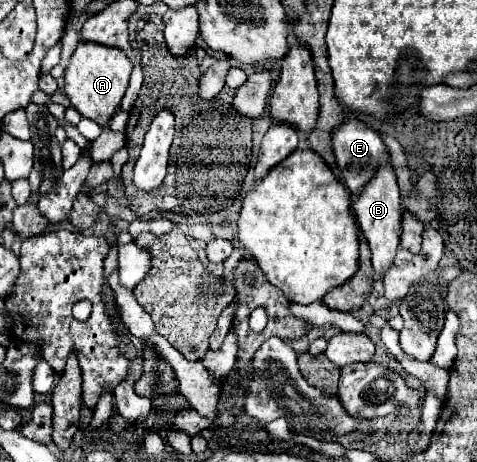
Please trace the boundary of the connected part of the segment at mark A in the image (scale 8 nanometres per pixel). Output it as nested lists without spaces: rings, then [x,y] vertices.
[[[78,43],[70,65],[64,73],[64,93],[70,99],[70,105],[86,119],[96,121],[100,127],[106,127],[128,87],[128,79],[132,73],[132,63],[122,49],[92,45],[92,43]]]

